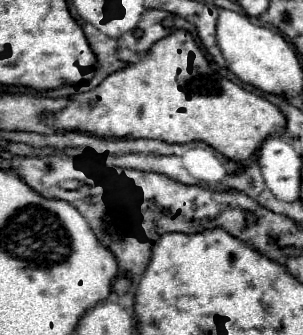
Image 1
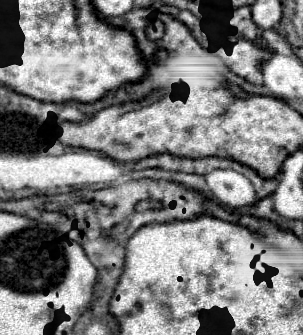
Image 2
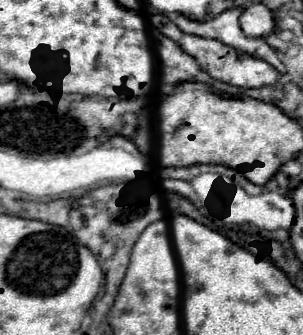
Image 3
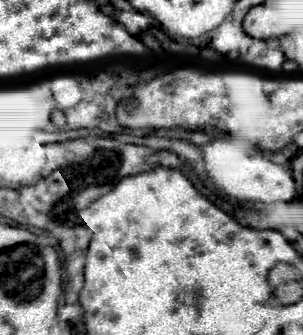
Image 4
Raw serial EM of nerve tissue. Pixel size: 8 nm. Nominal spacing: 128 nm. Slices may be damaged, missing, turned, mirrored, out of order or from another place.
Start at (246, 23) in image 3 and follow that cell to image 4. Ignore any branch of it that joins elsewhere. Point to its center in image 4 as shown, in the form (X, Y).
(261, 22)

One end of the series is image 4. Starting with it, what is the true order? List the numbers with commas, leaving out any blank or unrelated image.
4, 3, 2, 1

